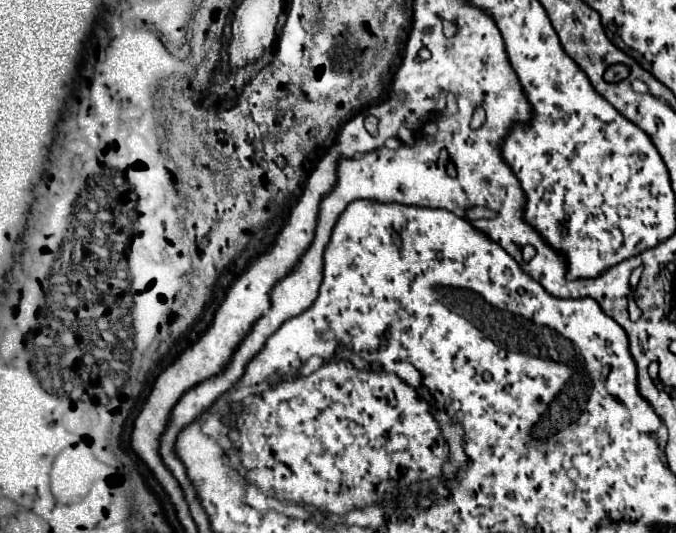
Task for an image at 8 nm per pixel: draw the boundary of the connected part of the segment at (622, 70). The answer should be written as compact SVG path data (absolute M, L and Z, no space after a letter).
M615 64L607 67L604 73L604 80L608 83L617 83L628 78L630 69L623 64Z

